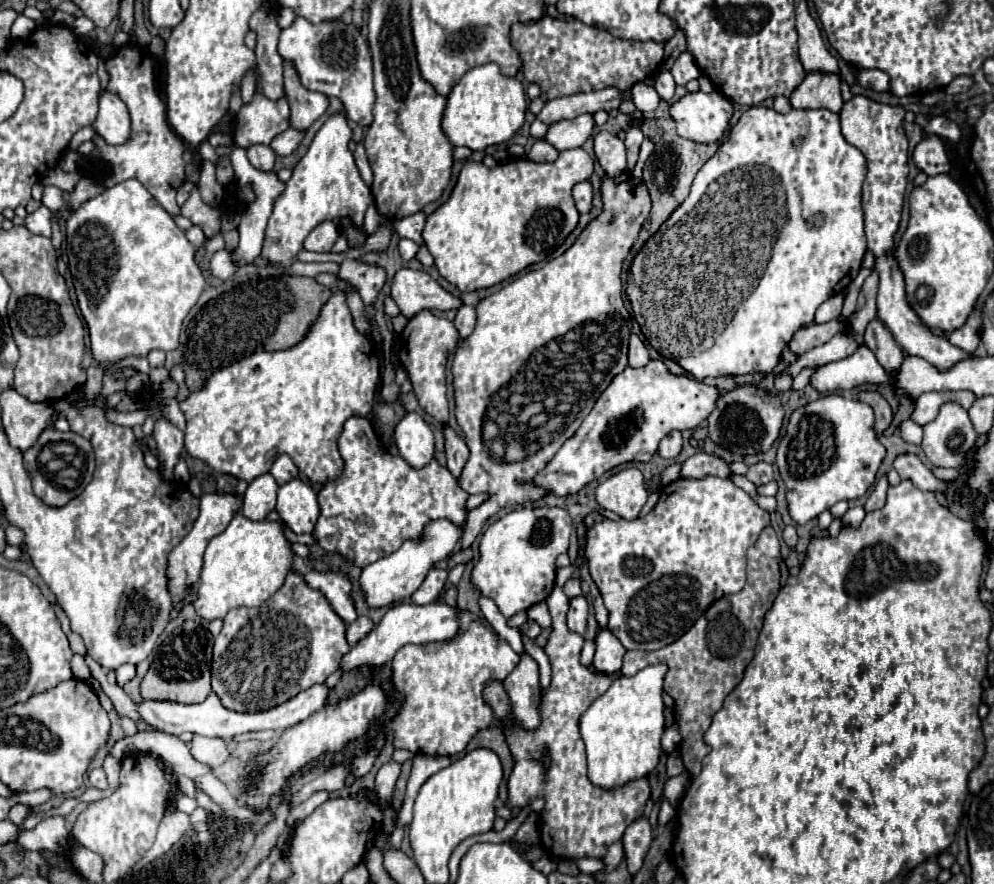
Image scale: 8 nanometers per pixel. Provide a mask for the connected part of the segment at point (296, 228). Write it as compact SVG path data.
M334 115L322 125L308 153L294 167L294 175L286 183L280 199L274 203L274 211L266 227L262 259L270 261L270 265L292 265L298 259L298 253L304 249L302 243L308 233L322 221L332 221L348 213L354 225L362 227L364 213L372 203L372 193L370 187L362 181L354 157L348 149L350 139L352 129L348 127L346 117Z

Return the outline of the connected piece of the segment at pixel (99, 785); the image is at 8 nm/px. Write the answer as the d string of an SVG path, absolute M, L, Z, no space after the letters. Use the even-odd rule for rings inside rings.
M96 767L88 773L88 779L90 779L90 785L96 787L96 789L106 789L108 787L108 781L106 781L106 773L102 767Z

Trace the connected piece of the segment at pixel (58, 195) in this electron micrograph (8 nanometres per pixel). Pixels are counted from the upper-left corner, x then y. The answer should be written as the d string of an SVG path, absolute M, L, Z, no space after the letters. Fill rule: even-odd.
M46 185L44 189L44 197L42 197L42 203L52 209L54 213L58 213L58 209L64 205L64 199L62 199L62 191L56 187L56 185Z

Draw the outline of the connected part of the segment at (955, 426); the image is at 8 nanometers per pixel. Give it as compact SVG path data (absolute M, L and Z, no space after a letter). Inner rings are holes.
M944 403L940 407L940 413L934 421L924 425L924 439L922 439L922 449L926 457L936 465L936 467L960 467L970 453L970 449L976 445L976 431L972 427L972 421L968 417L968 411L960 407L960 403ZM950 441L958 441L956 447L950 447Z

